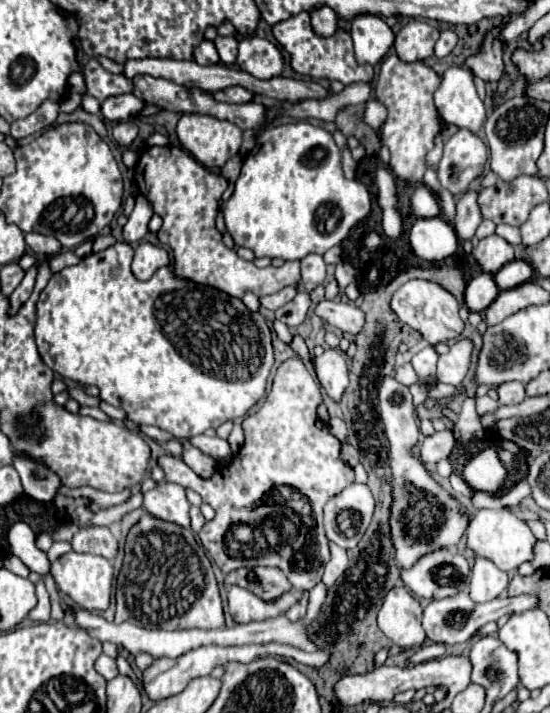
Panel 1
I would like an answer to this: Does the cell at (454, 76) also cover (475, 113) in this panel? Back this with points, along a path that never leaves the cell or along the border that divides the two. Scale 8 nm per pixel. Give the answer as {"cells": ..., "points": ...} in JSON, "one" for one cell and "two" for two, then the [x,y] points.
{"cells":"one","points":[[460,101]]}

